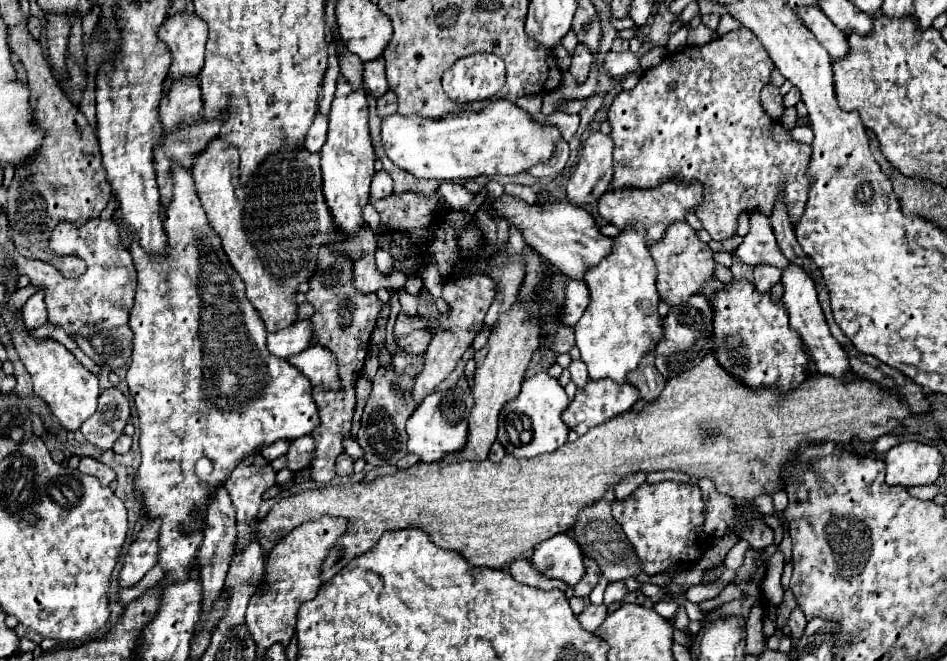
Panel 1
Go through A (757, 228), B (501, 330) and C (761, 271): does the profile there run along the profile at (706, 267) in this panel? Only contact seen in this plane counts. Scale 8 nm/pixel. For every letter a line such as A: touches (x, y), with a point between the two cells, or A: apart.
A: apart
B: apart
C: apart

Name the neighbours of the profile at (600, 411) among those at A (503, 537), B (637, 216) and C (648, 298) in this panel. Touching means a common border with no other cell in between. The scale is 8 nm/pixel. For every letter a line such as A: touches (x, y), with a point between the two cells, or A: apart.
A: touches (606, 421)
B: apart
C: touches (607, 378)

